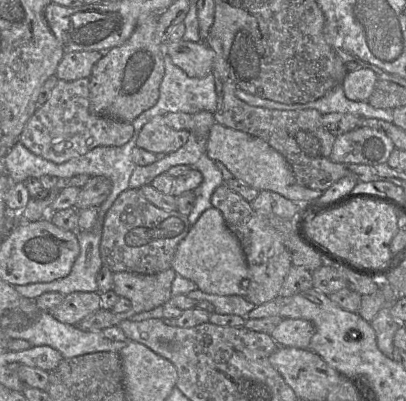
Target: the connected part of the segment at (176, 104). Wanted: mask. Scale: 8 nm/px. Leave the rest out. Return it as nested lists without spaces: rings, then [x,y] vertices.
[[[163,49],[164,76],[159,87],[159,99],[150,109],[142,112],[132,121],[134,134],[139,134],[142,127],[155,116],[164,116],[167,113],[183,112],[190,115],[200,111],[214,113],[217,108],[214,76],[210,72],[203,78],[191,78],[179,67],[173,64],[171,58]]]

